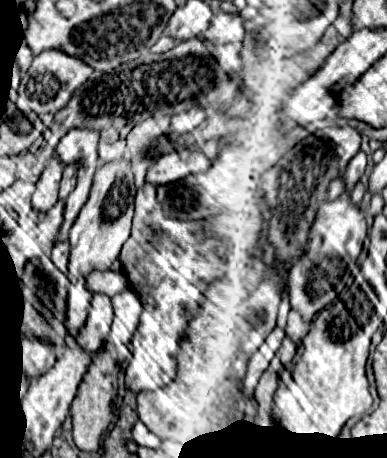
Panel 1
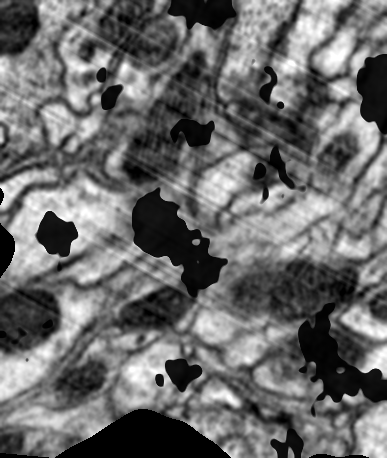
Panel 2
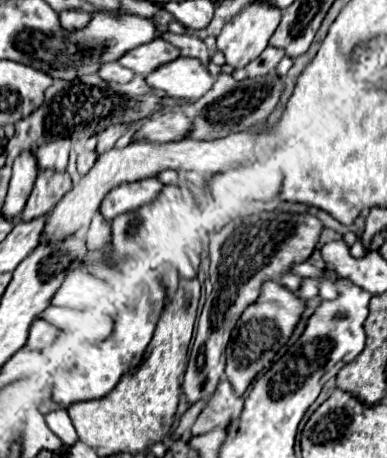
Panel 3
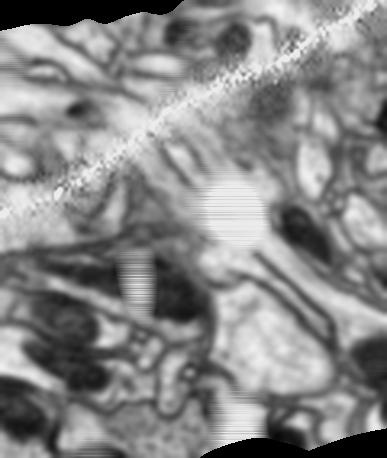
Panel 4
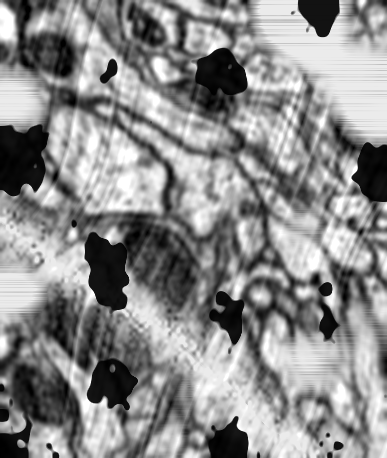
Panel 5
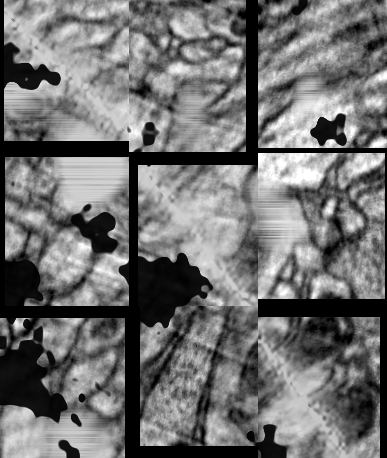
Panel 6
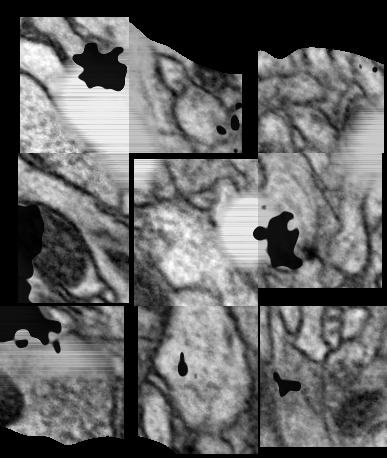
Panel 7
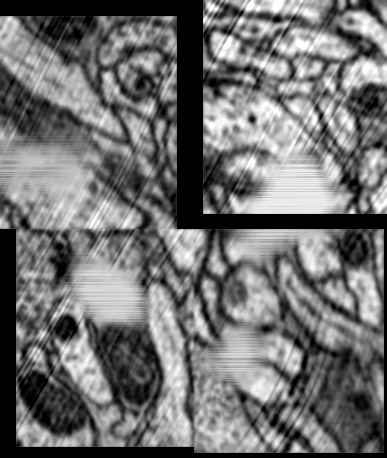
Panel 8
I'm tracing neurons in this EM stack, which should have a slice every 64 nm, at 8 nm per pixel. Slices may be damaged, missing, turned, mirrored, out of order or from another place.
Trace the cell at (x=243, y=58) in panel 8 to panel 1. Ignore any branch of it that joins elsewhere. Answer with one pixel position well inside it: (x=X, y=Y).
(x=226, y=27)

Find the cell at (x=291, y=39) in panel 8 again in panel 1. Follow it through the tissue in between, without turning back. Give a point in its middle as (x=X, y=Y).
(x=192, y=20)

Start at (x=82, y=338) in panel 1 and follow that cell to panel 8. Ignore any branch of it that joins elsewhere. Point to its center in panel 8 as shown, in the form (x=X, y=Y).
(x=245, y=297)

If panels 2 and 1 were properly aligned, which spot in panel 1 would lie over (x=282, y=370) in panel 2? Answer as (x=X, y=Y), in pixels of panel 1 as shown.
(x=145, y=13)

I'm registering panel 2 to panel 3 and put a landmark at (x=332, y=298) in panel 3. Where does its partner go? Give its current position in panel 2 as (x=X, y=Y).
(x=94, y=95)

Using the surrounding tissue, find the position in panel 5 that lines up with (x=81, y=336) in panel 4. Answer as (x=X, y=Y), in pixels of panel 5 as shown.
(x=97, y=317)

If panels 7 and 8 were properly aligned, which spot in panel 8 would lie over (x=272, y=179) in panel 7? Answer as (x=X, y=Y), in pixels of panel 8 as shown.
(x=271, y=146)

